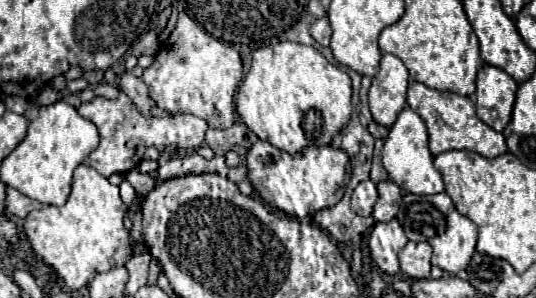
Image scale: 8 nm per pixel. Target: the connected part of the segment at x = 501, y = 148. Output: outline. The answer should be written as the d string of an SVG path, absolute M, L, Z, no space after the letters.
M411 82L407 92L407 104L425 120L429 130L429 148L433 156L449 150L471 150L485 158L497 158L507 152L503 134L495 132L485 122L481 122L475 114L475 104L465 96L433 90L421 82Z

